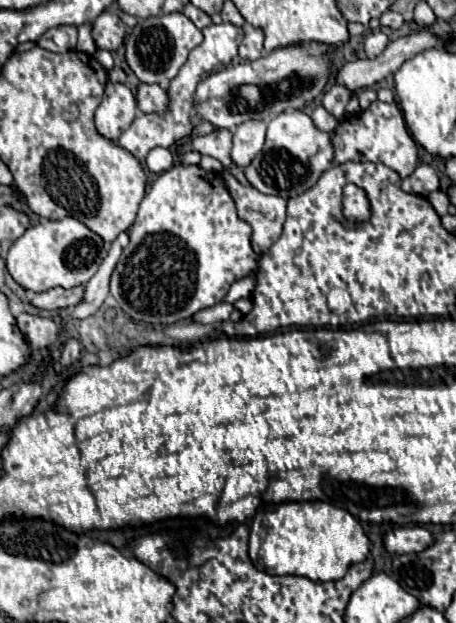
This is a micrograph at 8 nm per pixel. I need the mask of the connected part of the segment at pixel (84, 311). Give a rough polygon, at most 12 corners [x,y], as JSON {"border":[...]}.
{"border":[[119,234],[97,274],[85,284],[71,318],[93,316],[109,294],[109,278],[129,242]]}

